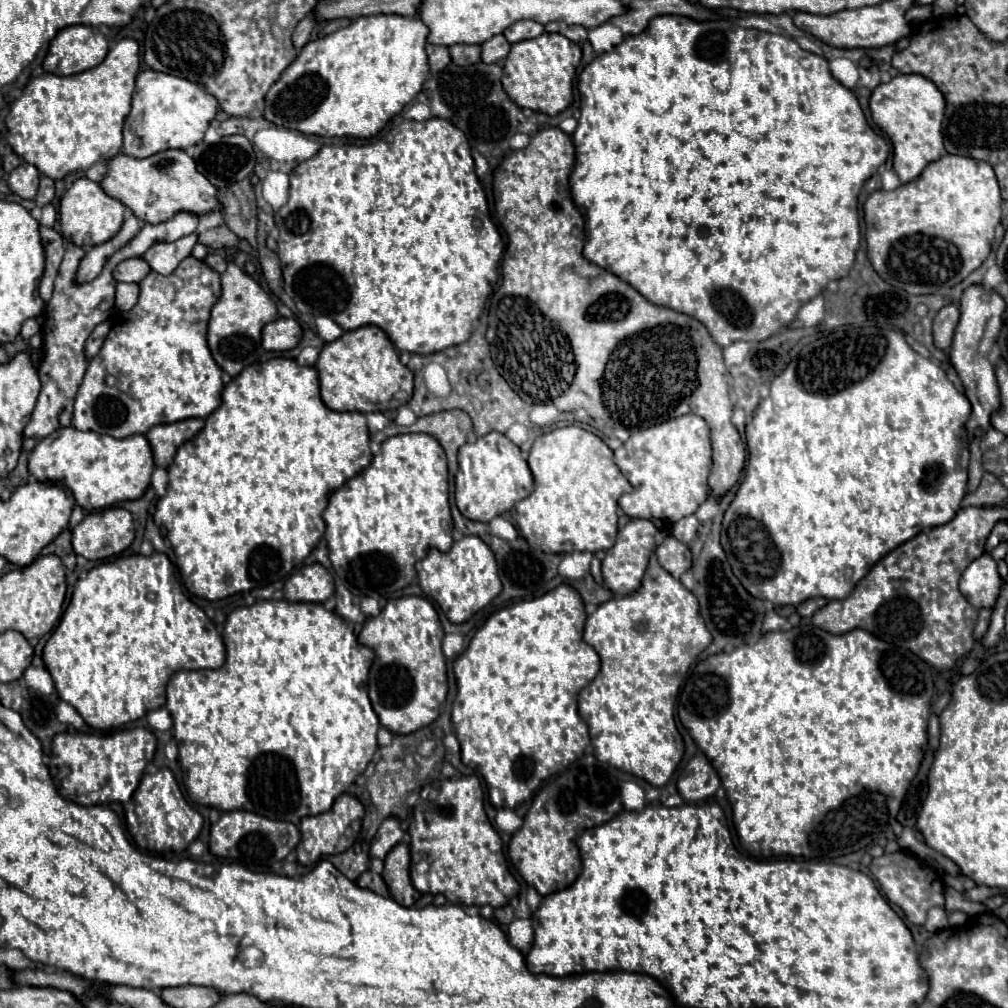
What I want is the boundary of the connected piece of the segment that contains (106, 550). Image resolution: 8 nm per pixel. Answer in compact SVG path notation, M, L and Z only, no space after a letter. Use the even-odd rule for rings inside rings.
M109 507L85 515L73 529L73 549L85 559L97 561L119 555L133 541L133 517L121 507Z

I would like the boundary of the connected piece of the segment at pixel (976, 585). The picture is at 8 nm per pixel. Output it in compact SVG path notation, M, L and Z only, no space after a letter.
M989 553L975 559L959 579L959 591L977 609L993 607L999 597L999 589L1001 577L997 573L997 563Z

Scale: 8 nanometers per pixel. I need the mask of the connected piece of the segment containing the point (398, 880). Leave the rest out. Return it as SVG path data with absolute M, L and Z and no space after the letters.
M405 843L395 845L387 857L385 857L385 869L383 869L383 879L389 887L391 897L405 905L413 907L415 901L419 899L419 893L411 885L409 879L409 847Z

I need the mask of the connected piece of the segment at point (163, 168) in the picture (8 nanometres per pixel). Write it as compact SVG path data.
M167 149L147 159L135 159L119 153L109 161L109 171L101 181L101 187L109 197L129 207L137 219L153 225L171 219L179 211L191 211L199 217L209 215L211 211L221 211L217 187L197 171L195 161L181 149Z

